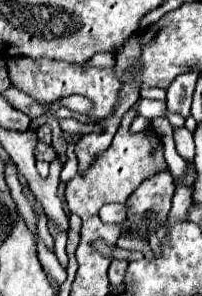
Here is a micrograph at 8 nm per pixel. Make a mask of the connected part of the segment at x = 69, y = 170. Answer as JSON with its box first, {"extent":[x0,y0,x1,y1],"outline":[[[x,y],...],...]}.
{"extent":[61,144,77,182],"outline":[[[69,144],[69,148],[67,148],[67,162],[65,162],[63,170],[61,170],[61,180],[63,180],[63,182],[67,182],[67,180],[69,180],[69,176],[75,176],[75,172],[77,172],[75,146],[73,146],[73,144]]]}

